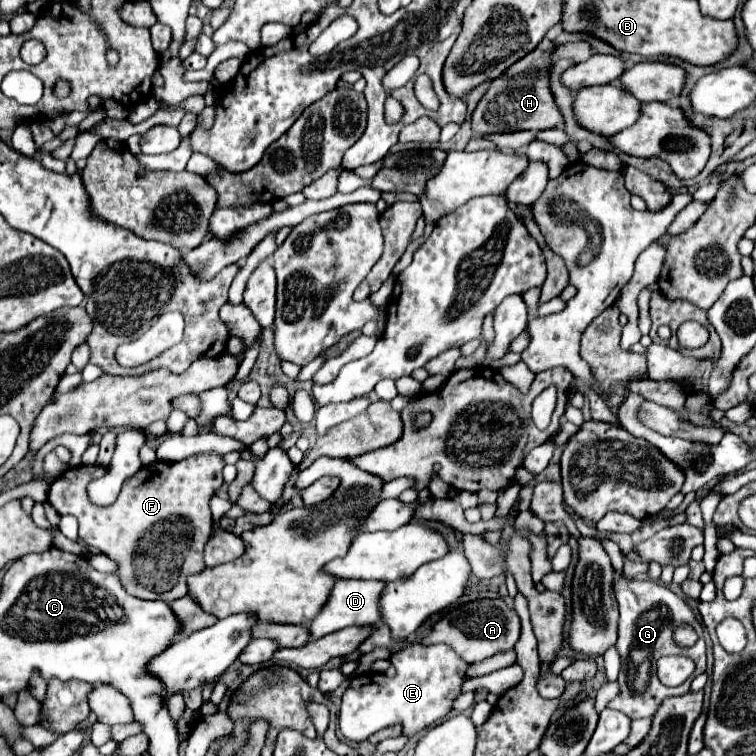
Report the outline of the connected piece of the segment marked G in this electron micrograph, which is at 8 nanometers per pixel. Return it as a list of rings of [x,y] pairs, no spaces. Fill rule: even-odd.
[[[613,573],[613,591],[619,603],[621,619],[619,619],[619,639],[617,639],[617,651],[621,655],[621,671],[619,671],[619,685],[621,693],[607,703],[609,709],[617,709],[625,713],[631,719],[641,719],[641,717],[651,717],[661,701],[671,695],[685,695],[689,691],[691,681],[705,673],[707,661],[705,661],[705,641],[703,641],[703,625],[697,619],[697,613],[687,605],[687,601],[673,593],[669,587],[655,583],[651,579],[627,579],[623,573]],[[677,623],[689,623],[695,627],[699,641],[697,645],[683,649],[675,645],[673,641],[673,627]],[[663,655],[685,655],[695,661],[697,669],[685,683],[679,687],[665,687],[657,679],[657,659]]]

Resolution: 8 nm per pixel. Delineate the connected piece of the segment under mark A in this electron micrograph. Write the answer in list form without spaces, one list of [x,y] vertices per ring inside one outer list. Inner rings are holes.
[[[477,599],[467,605],[459,605],[451,609],[447,615],[443,615],[433,629],[421,639],[421,645],[435,645],[445,643],[449,645],[463,661],[473,663],[487,657],[493,657],[495,653],[509,651],[519,639],[519,617],[515,609],[511,609],[503,599]]]

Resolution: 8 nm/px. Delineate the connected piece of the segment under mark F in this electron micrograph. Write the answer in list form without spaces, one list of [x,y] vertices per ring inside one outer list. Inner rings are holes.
[[[199,453],[187,459],[167,463],[155,461],[153,465],[141,467],[133,477],[123,483],[119,499],[109,507],[97,507],[89,503],[87,497],[87,483],[97,479],[101,473],[107,471],[103,465],[77,465],[65,471],[49,489],[47,501],[55,507],[59,515],[73,515],[79,521],[79,539],[107,555],[117,563],[117,575],[121,579],[123,589],[137,597],[137,599],[159,599],[171,603],[179,597],[187,595],[185,577],[191,573],[199,573],[205,569],[203,563],[203,547],[213,531],[211,507],[209,499],[217,493],[223,485],[223,455],[219,453]]]

